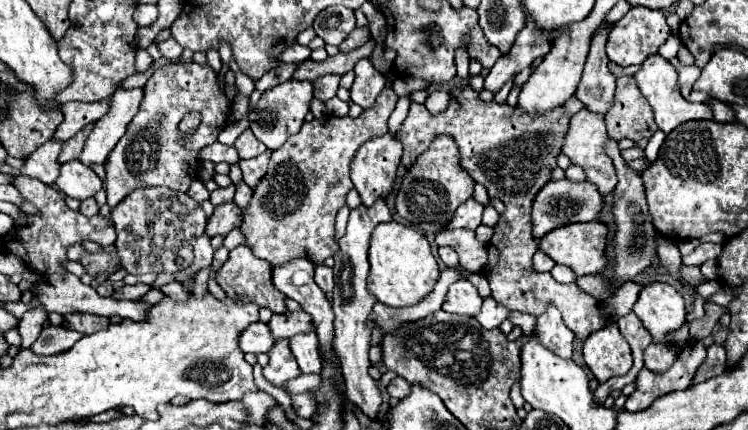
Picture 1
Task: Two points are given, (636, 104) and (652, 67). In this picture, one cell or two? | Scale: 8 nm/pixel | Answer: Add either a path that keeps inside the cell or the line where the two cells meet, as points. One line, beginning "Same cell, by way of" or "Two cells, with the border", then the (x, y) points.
Two cells, with the border (634, 76), (641, 94), (647, 99), (650, 107), (654, 110), (654, 119), (658, 129)

